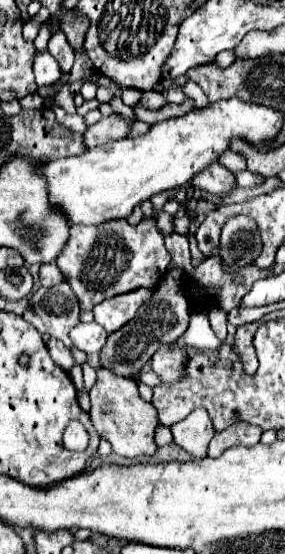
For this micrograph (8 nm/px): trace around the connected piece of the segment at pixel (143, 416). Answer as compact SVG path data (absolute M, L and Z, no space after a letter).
M98 369L98 379L90 389L90 419L96 433L112 445L112 451L122 457L152 457L156 453L154 433L160 425L156 409L138 395L138 383L128 377L118 377L108 369Z

